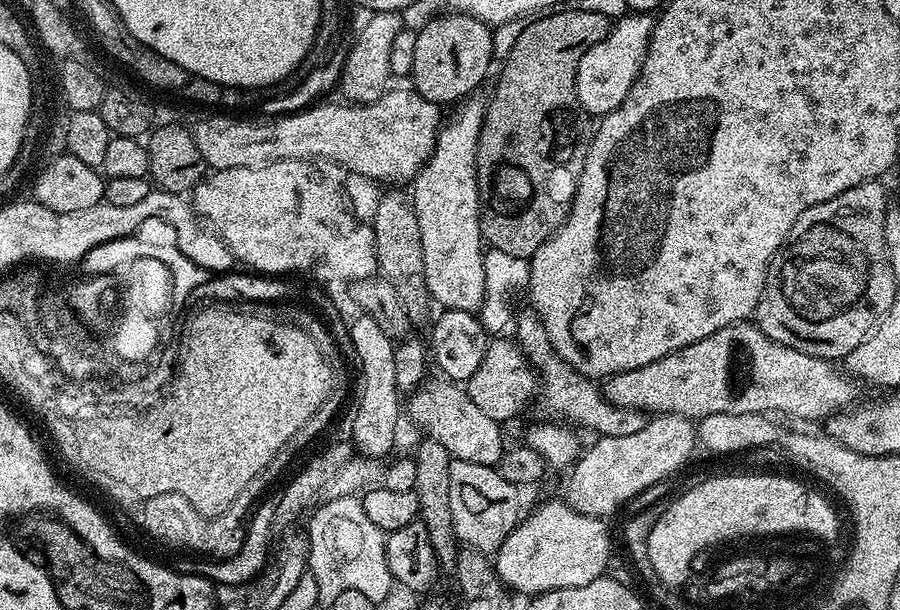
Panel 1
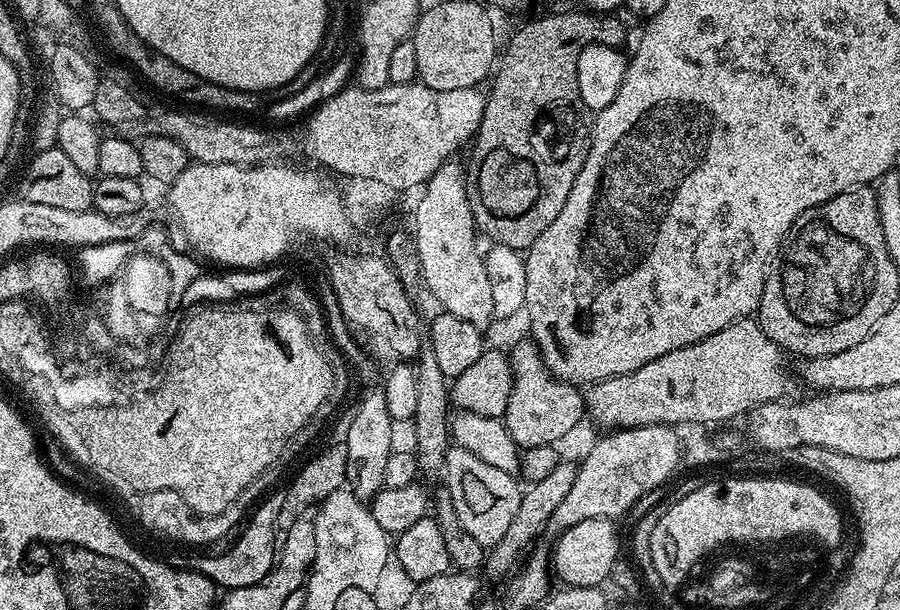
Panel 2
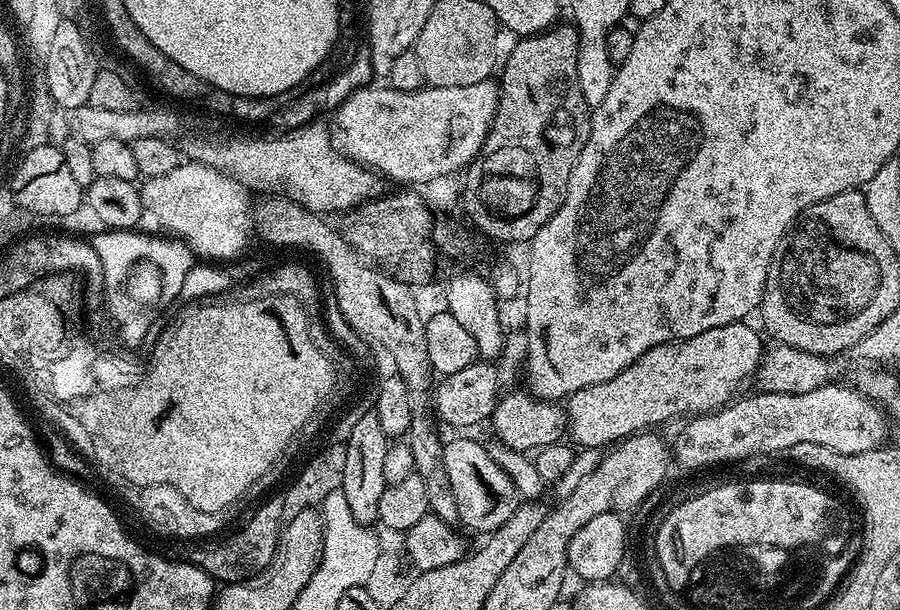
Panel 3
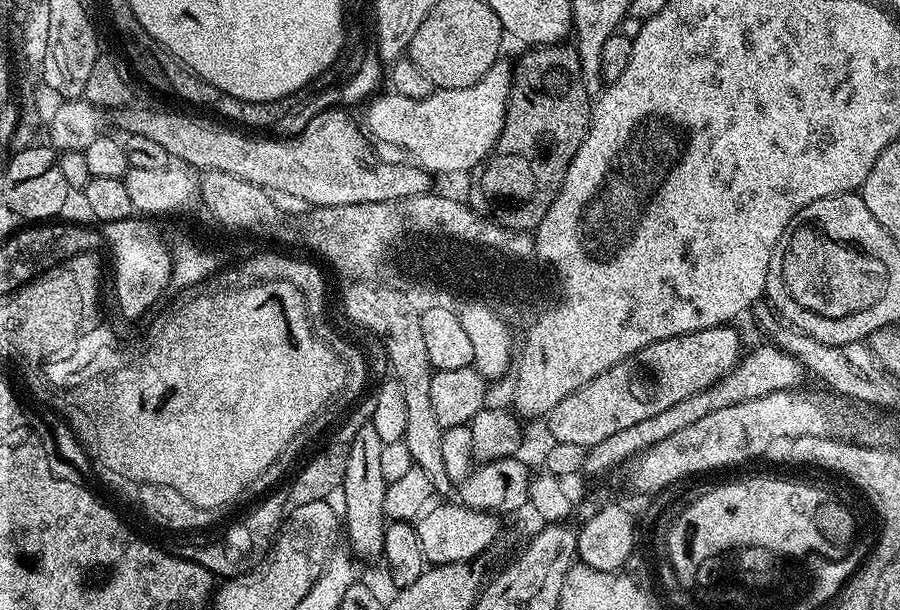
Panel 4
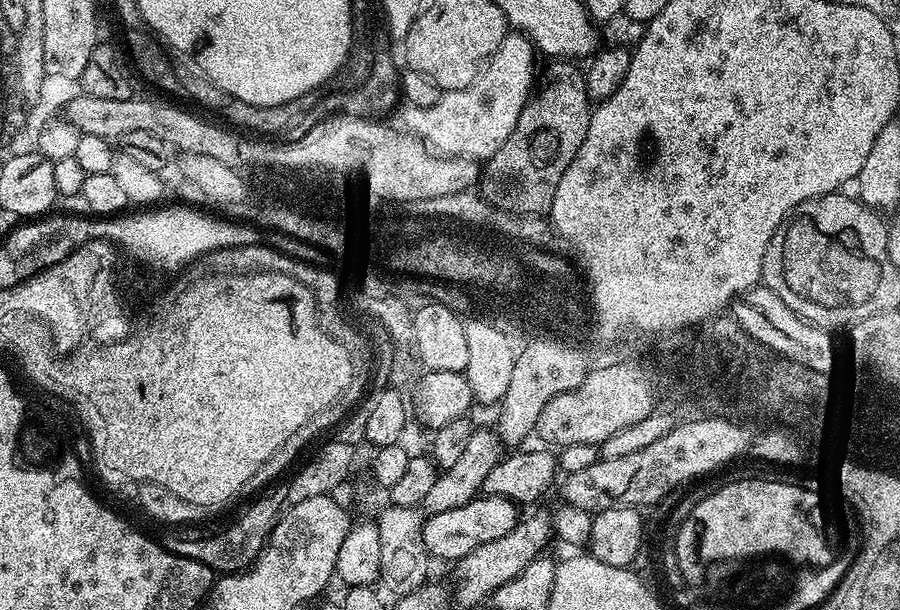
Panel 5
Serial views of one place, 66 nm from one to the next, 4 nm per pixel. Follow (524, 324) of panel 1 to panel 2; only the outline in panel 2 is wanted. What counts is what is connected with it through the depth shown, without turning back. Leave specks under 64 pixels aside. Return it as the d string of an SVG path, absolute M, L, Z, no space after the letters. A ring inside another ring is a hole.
M531 338L518 341L512 349L507 349L506 355L512 367L512 389L502 419L510 438L521 450L543 444L555 445L556 440L575 430L580 419L585 419L581 389L548 371L536 341Z

